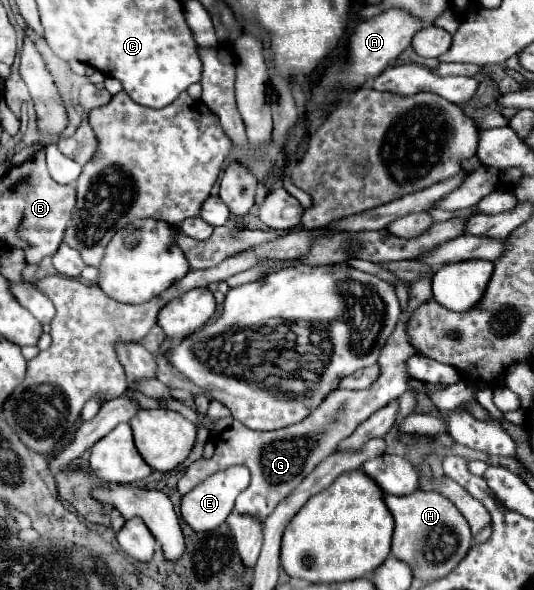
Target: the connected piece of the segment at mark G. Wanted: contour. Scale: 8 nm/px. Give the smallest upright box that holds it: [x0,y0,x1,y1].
[178,277,432,519]

